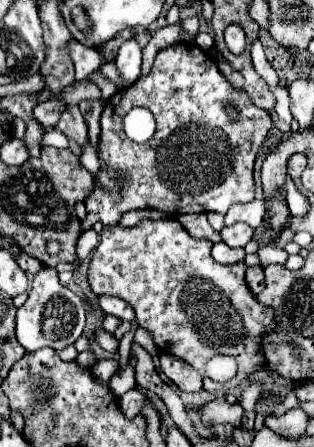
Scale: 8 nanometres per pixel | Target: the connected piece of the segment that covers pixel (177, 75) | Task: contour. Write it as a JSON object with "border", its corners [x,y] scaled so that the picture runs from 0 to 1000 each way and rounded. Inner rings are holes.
{"border":[[[564,96],[564,101],[545,101],[545,105],[525,105],[500,119],[494,136],[487,136],[487,150],[468,168],[449,168],[417,195],[398,195],[398,199],[379,199],[360,217],[341,221],[334,230],[334,244],[328,244],[328,257],[322,257],[322,324],[315,324],[315,356],[318,356],[318,387],[299,405],[296,432],[290,441],[277,441],[271,459],[277,459],[277,490],[258,494],[258,512],[290,512],[296,499],[309,490],[322,490],[328,503],[366,503],[379,499],[379,490],[392,485],[392,477],[404,472],[424,472],[424,468],[500,468],[500,472],[519,472],[519,477],[545,477],[545,481],[576,481],[576,477],[666,477],[666,472],[691,472],[704,481],[723,477],[723,468],[748,454],[787,454],[787,450],[806,450],[812,445],[812,405],[806,405],[806,365],[812,365],[812,351],[831,333],[831,320],[844,315],[850,306],[850,293],[863,289],[863,262],[857,253],[844,253],[844,244],[825,244],[799,230],[799,221],[787,217],[780,204],[748,204],[723,177],[704,168],[704,159],[691,154],[691,141],[678,136],[678,128],[666,119],[653,119],[646,110],[634,110],[627,101],[615,96]],[[736,235],[748,239],[755,248],[755,266],[736,266],[717,248],[717,239]],[[424,239],[468,239],[475,248],[487,248],[494,257],[494,271],[500,271],[500,293],[494,302],[468,315],[468,320],[430,320],[417,315],[398,293],[392,293],[392,262],[404,248],[417,248]]]}

